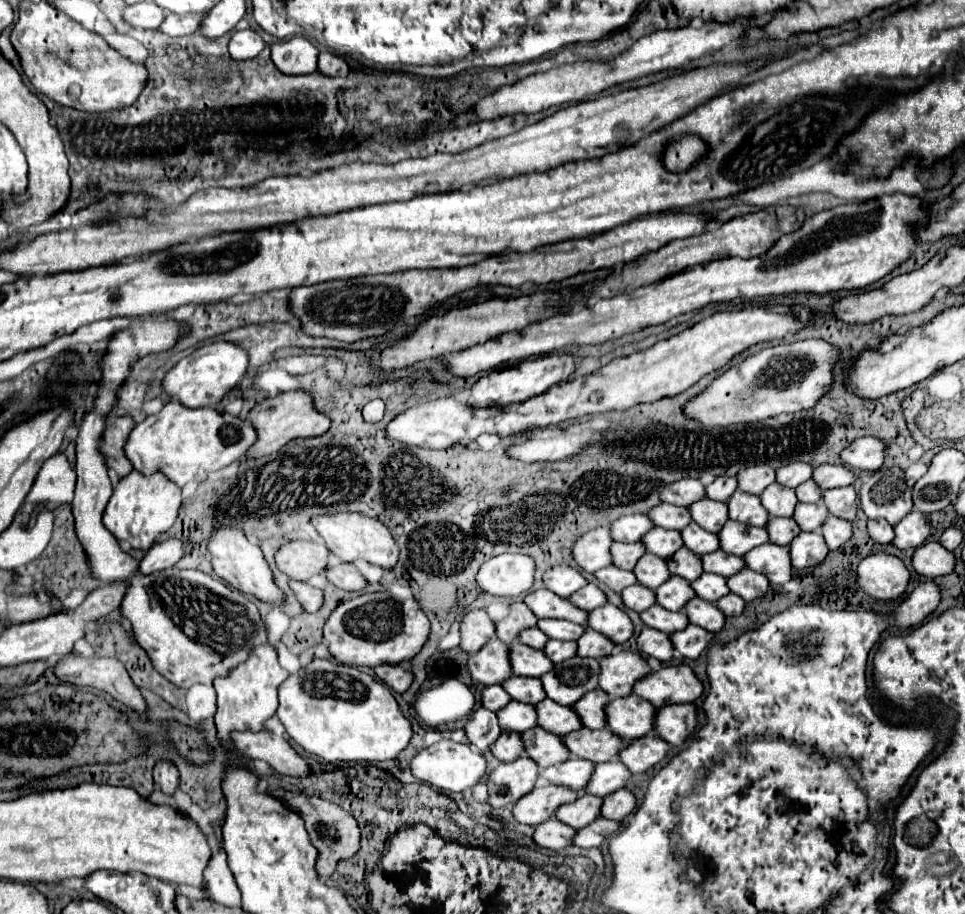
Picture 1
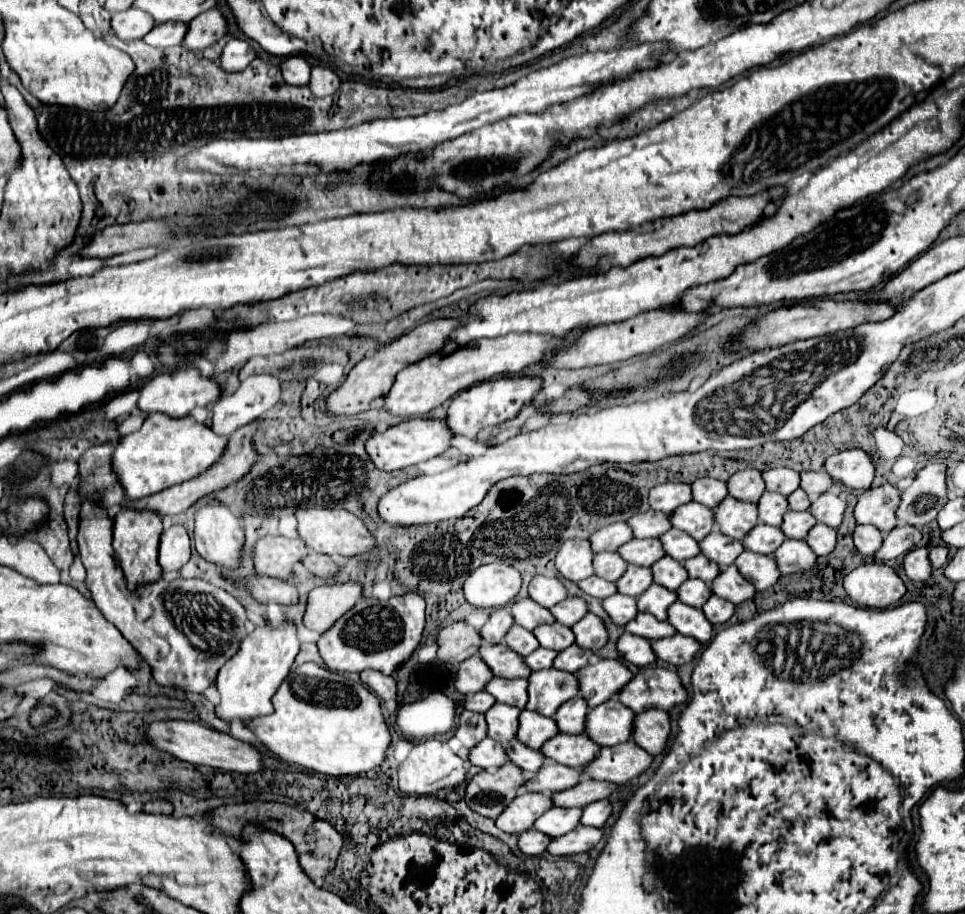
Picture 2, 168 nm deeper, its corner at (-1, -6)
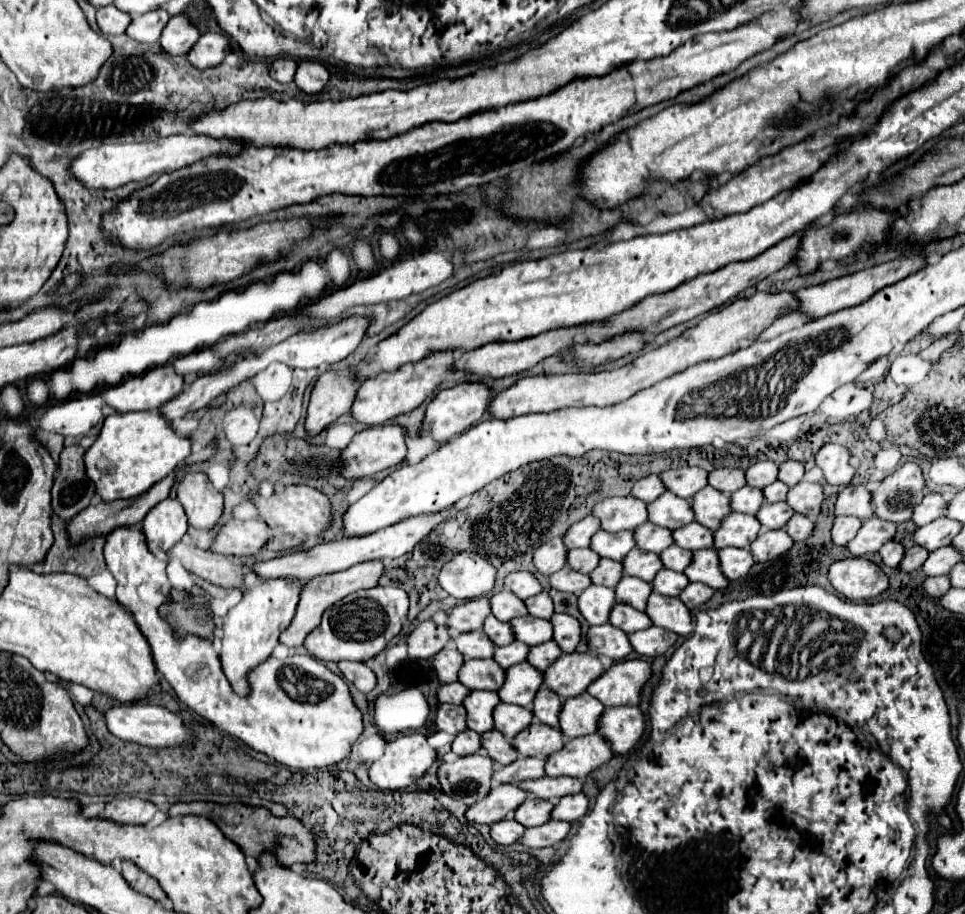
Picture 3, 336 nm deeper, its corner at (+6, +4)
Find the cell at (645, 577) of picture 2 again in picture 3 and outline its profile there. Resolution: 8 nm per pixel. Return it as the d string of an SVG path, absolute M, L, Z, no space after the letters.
M603 558L599 562L599 566L589 574L591 578L591 584L597 584L597 586L607 586L607 588L613 588L623 576L623 570L621 570L621 564L615 562L615 560L607 560Z

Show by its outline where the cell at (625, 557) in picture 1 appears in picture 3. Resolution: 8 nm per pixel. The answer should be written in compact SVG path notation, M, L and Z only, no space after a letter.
M573 548L573 550L569 550L567 566L577 570L577 572L589 574L599 564L599 560L601 558L593 550L589 550L589 548Z

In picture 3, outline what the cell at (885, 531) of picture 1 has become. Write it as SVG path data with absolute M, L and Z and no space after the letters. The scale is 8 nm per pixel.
M837 516L833 520L833 528L831 528L831 540L833 544L845 546L861 528L861 520L855 516Z

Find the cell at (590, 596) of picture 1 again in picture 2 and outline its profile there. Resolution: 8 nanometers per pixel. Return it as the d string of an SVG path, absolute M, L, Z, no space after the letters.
M570 596L566 600L562 600L560 604L552 606L550 612L554 614L554 618L564 624L564 626L574 626L580 618L584 618L584 614L588 614L588 604L584 598L578 596Z

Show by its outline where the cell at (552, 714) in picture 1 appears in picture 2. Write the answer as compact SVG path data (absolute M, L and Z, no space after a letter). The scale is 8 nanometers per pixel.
M524 710L520 714L518 738L526 746L540 750L540 746L544 746L544 742L548 742L548 738L554 738L556 734L560 734L560 730L554 718L544 718L542 714L532 714L530 710Z

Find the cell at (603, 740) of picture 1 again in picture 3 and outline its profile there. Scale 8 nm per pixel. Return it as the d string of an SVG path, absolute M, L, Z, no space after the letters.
M531 722L529 728L519 732L511 740L511 744L519 756L543 758L543 756L549 756L551 752L557 752L563 746L563 734L557 728Z

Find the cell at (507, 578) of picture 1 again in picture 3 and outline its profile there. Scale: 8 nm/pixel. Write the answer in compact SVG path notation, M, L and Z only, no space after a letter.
M459 552L439 572L439 584L457 600L473 600L495 584L495 568L475 552Z

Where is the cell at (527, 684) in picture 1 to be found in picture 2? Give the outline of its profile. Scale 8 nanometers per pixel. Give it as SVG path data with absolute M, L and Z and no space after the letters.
M492 678L486 686L486 690L496 698L496 702L516 706L520 710L526 708L528 704L528 680L516 678L516 680L506 680L506 678Z

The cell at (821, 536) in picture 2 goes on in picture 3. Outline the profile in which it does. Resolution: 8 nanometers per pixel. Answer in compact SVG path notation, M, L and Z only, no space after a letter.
M793 514L793 516L789 518L789 522L785 524L785 532L787 532L793 540L805 540L805 538L813 532L813 528L815 528L815 524L813 524L809 518L799 516L799 514Z

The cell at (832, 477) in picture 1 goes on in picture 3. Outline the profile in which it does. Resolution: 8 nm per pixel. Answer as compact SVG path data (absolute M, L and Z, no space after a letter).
M787 460L787 462L779 464L779 474L777 474L777 480L781 480L783 484L793 486L793 484L797 484L801 478L803 478L803 464L801 464L801 462Z

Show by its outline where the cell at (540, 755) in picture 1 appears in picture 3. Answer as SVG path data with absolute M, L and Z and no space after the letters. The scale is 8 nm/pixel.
M489 730L481 734L481 748L489 754L491 760L495 760L499 766L507 766L513 760L517 760L517 752L513 752L515 748L511 748L511 744L501 736L501 732L497 730Z

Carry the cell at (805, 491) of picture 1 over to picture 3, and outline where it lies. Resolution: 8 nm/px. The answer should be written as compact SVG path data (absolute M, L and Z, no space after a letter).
M773 482L773 484L765 486L765 490L763 490L765 502L773 504L773 502L781 502L781 500L785 500L787 490L789 490L789 486L785 486L785 484L781 484L781 482Z

